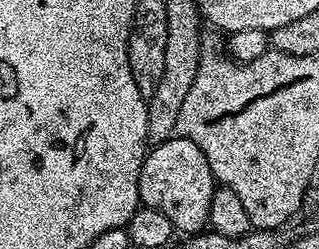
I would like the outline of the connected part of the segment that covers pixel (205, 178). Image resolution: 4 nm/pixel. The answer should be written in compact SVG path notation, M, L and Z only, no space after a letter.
M181 137L169 139L151 146L146 152L146 158L142 160L138 178L138 198L141 206L151 207L164 213L164 217L168 217L168 221L172 221L175 232L198 233L209 224L210 206L215 190L216 180L208 165L208 157L204 157L204 153L200 153L200 149L196 149L196 145L192 145L192 141Z

